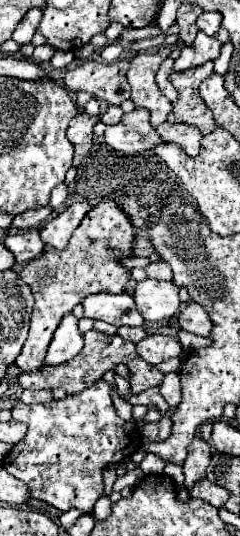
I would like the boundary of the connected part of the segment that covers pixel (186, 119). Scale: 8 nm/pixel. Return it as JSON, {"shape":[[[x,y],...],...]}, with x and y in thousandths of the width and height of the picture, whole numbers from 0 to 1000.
{"shape":[[[883,118],[708,140],[708,151],[742,170],[742,185],[717,192],[717,211],[692,222],[700,229],[808,233],[842,252],[900,241],[900,229],[883,229],[883,211],[850,200],[850,188],[825,177],[825,162],[867,140],[883,140]]]}

